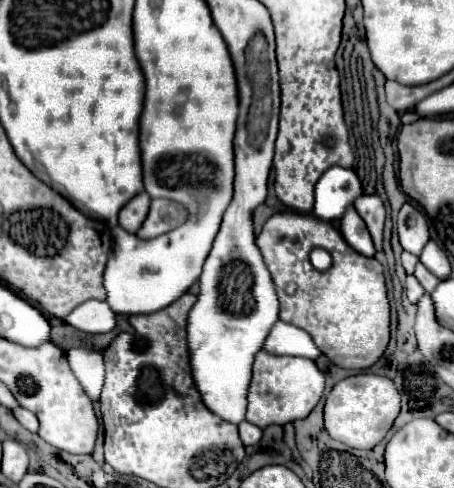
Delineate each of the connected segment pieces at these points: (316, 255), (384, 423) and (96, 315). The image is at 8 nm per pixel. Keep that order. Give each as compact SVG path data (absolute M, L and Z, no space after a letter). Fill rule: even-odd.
M314 248L310 253L310 261L314 268L320 271L327 270L332 265L332 258L324 249Z
M356 374L340 380L330 390L324 406L324 428L334 440L346 444L348 448L370 450L386 436L398 412L400 394L390 378L376 374Z
M86 300L64 320L68 324L72 324L74 328L78 328L82 332L88 332L88 334L110 332L116 326L116 318L114 318L114 324L112 324L110 306L106 302L98 302L98 300Z

